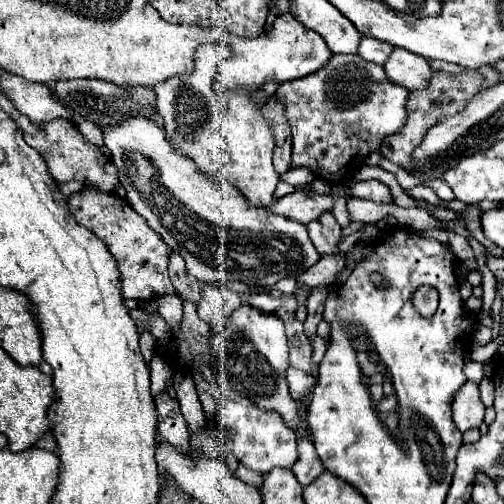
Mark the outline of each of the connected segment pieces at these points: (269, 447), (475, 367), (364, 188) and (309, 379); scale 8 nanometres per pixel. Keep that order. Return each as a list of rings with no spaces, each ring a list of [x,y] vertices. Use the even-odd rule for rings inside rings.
[[[221,398],[221,414],[219,420],[229,428],[227,436],[227,448],[237,456],[241,464],[245,464],[251,470],[267,474],[273,468],[291,468],[293,462],[299,458],[297,454],[297,436],[295,432],[285,426],[285,422],[279,416],[273,416],[273,412],[261,412],[251,400],[247,398]]]
[[[467,362],[465,364],[465,376],[467,376],[467,380],[481,382],[483,380],[483,366],[477,362]]]
[[[365,180],[365,182],[353,182],[351,184],[351,192],[355,198],[365,198],[365,200],[373,200],[377,204],[391,204],[393,202],[393,194],[389,190],[389,186],[385,186],[379,180]]]
[[[289,368],[287,382],[289,382],[289,388],[291,388],[291,392],[293,392],[293,398],[297,398],[297,400],[307,400],[307,398],[311,396],[313,386],[317,384],[317,378],[311,376],[311,374],[305,374],[305,372],[301,372],[301,370]]]

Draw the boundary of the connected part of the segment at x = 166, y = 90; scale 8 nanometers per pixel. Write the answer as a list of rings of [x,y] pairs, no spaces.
[[[203,44],[201,48],[197,48],[195,52],[195,72],[189,76],[179,76],[179,78],[171,78],[165,80],[161,84],[157,84],[155,96],[157,96],[157,112],[161,114],[161,118],[165,120],[165,134],[167,140],[171,142],[171,146],[175,150],[179,150],[179,154],[191,158],[195,162],[195,166],[205,174],[211,176],[219,182],[227,182],[231,186],[235,186],[245,200],[255,206],[255,208],[265,208],[269,204],[273,204],[277,200],[275,196],[275,188],[279,182],[279,174],[273,168],[271,156],[273,156],[273,130],[269,128],[269,124],[265,124],[265,118],[261,116],[261,108],[249,98],[249,90],[231,90],[231,98],[221,98],[219,94],[213,92],[211,84],[217,72],[217,66],[221,64],[221,60],[225,58],[225,54],[229,54],[227,48],[217,46],[217,44]]]

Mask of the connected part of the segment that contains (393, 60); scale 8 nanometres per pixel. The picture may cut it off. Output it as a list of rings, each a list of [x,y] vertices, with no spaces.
[[[395,48],[393,56],[389,56],[383,68],[393,84],[405,86],[407,90],[427,88],[433,74],[425,58],[413,56],[413,52],[405,52],[405,48]]]

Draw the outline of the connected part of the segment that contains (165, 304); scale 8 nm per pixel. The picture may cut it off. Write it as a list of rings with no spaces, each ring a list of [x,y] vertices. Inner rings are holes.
[[[161,296],[161,300],[159,300],[159,316],[171,328],[179,328],[181,326],[181,316],[183,316],[181,298],[179,296]]]

